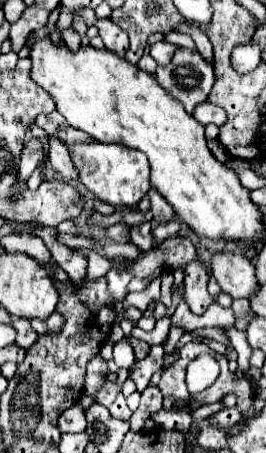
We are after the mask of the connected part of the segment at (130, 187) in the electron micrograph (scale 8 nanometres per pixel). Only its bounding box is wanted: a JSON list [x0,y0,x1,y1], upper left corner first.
[71,144,149,208]

